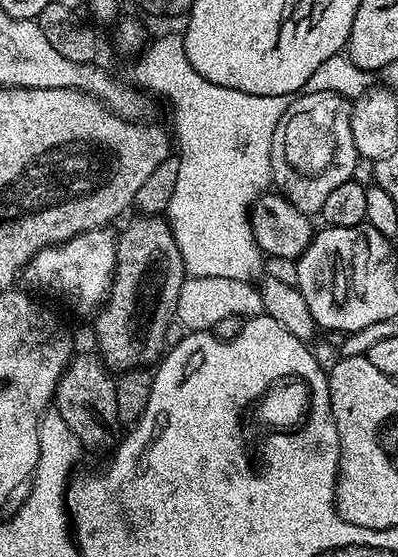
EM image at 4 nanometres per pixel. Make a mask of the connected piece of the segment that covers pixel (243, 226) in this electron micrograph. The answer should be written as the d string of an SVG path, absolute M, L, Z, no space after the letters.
M183 34L164 35L150 43L147 44L148 51L146 47L139 52L140 60L129 69L126 79L149 96L165 95L172 102L172 123L176 126L174 139L178 151L180 147L180 164L178 182L174 188L174 197L170 197L166 218L174 233L174 241L178 241L178 253L182 253L184 270L189 276L259 280L265 256L255 240L249 214L255 201L273 186L272 142L278 121L288 108L289 96L242 93L238 89L206 81L206 77L202 77L202 73L198 73L198 69L194 69L186 57Z

